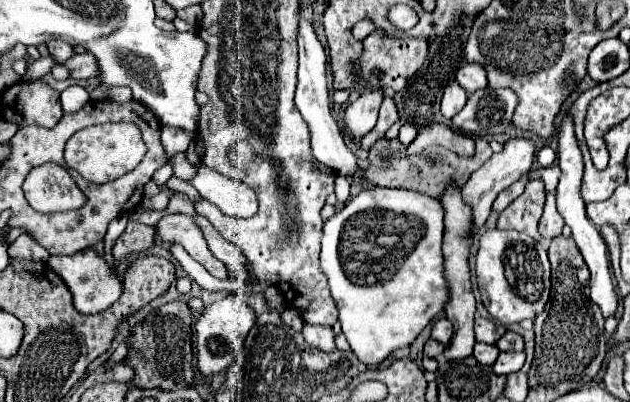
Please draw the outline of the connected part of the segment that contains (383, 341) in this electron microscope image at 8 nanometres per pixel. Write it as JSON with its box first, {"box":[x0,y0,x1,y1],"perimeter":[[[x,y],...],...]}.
{"box":[322,188,448,364],"perimeter":[[[370,188],[360,192],[356,198],[334,214],[324,224],[322,272],[328,276],[332,298],[338,306],[338,320],[352,352],[364,364],[382,362],[392,350],[410,346],[414,338],[424,330],[428,322],[444,314],[448,300],[448,286],[444,280],[444,258],[442,258],[442,236],[444,236],[444,210],[438,198],[432,198],[414,190],[398,188]]]}

